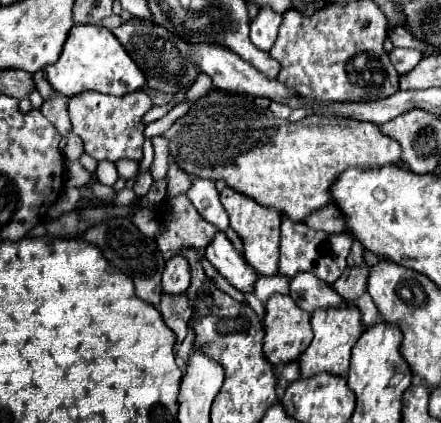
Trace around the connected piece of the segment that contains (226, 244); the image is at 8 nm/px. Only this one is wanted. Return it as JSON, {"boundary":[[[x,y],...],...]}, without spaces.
{"boundary":[[[216,233],[212,243],[208,243],[206,259],[238,291],[252,291],[252,287],[256,283],[254,269],[250,265],[246,265],[246,261],[242,257],[238,257],[238,253],[234,251],[230,239],[224,233]]]}

